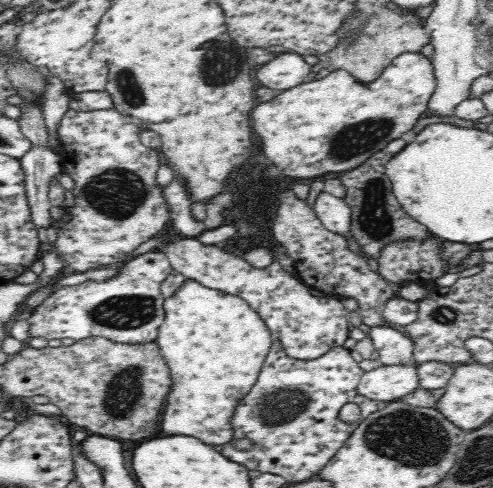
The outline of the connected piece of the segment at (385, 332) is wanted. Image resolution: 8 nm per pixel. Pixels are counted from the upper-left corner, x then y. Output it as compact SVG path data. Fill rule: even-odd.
M374 326L367 334L384 366L417 366L414 341L398 328Z

